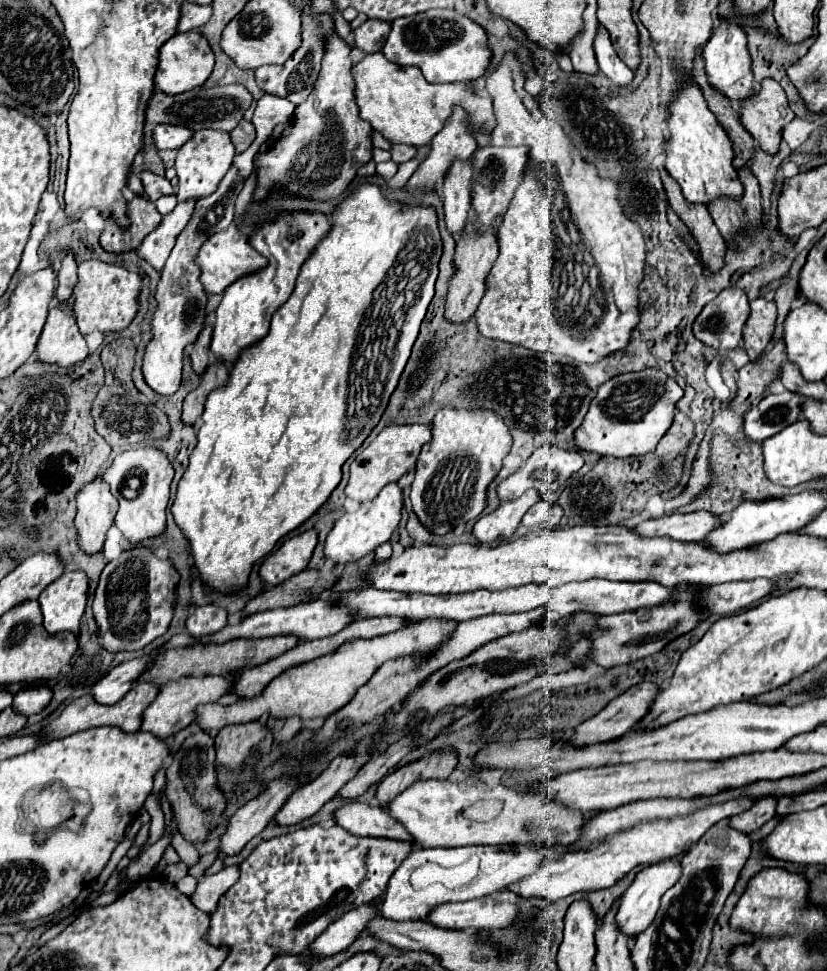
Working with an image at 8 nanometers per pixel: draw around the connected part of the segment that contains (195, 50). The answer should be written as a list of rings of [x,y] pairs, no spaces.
[[[198,31],[176,33],[160,47],[160,65],[154,75],[154,87],[156,91],[168,93],[168,95],[186,93],[194,87],[200,87],[212,73],[212,67],[214,67],[214,53],[202,33]]]

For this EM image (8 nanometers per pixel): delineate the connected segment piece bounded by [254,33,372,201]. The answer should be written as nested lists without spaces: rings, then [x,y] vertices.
[[[336,33],[330,35],[314,89],[310,97],[296,107],[292,133],[278,139],[266,153],[254,159],[258,165],[258,187],[254,191],[256,201],[264,199],[272,187],[282,187],[294,195],[320,201],[334,199],[348,187],[358,167],[372,159],[372,127],[358,117],[358,107],[354,103],[354,81],[350,77],[352,61],[348,55],[350,47],[336,37]]]

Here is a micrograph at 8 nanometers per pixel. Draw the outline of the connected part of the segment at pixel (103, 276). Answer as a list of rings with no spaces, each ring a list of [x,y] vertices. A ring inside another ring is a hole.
[[[98,259],[80,263],[78,283],[74,287],[74,313],[80,331],[84,335],[92,331],[104,331],[104,333],[124,331],[138,313],[140,289],[142,289],[142,275],[132,273],[122,265],[102,263]]]

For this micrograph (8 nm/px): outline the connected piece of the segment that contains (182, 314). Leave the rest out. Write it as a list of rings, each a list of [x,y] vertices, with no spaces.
[[[232,165],[230,171],[220,181],[218,189],[212,195],[202,197],[196,203],[196,209],[192,213],[190,223],[178,235],[176,245],[170,251],[170,257],[162,269],[162,279],[158,283],[158,291],[156,291],[158,309],[154,313],[154,319],[152,319],[154,337],[146,347],[144,365],[142,365],[142,373],[144,373],[146,383],[160,395],[172,395],[178,389],[180,375],[182,375],[184,347],[194,343],[194,339],[198,337],[198,333],[204,327],[208,295],[202,289],[202,283],[198,279],[200,269],[194,263],[194,255],[210,235],[224,231],[228,225],[234,223],[234,203],[236,203],[236,197],[240,195],[240,191],[244,187],[244,179],[238,173],[240,173],[238,167]]]

